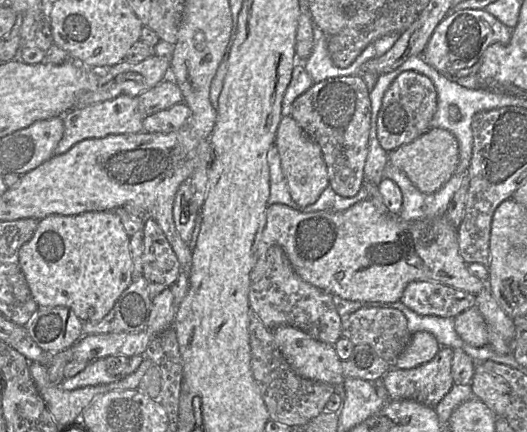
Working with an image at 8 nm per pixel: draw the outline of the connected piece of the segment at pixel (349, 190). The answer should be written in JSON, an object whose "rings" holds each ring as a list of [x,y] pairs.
{"rings":[[[361,75],[329,78],[313,83],[291,105],[291,116],[321,148],[329,185],[342,197],[354,197],[365,182],[364,167],[371,127],[369,90]]]}

